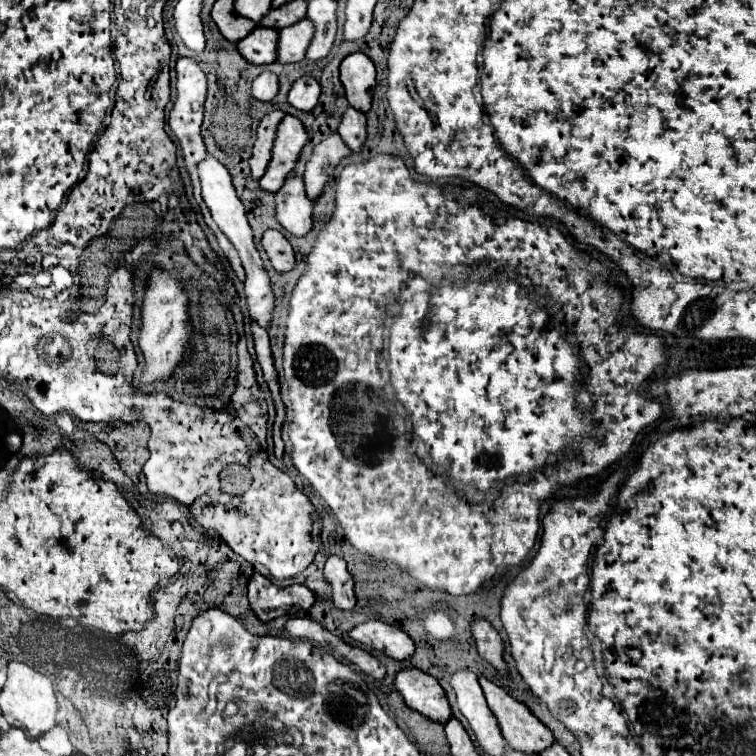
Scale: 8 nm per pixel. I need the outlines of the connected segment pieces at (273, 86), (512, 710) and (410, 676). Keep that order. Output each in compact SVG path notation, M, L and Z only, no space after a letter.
M270 71L260 73L252 81L252 97L258 101L272 101L278 93L278 77Z
M478 677L478 683L486 695L490 711L498 719L504 739L512 749L540 753L542 749L552 745L554 737L550 729L540 723L524 703L510 697L502 687L494 685L486 677Z
M416 667L400 669L394 677L394 687L410 709L438 723L446 723L450 719L450 705L446 695L432 675Z

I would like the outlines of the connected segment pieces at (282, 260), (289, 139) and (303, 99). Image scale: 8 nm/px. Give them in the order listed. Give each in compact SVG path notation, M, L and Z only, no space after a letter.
M266 231L262 237L262 247L278 273L290 271L294 267L294 251L288 239L280 231Z
M286 115L280 121L276 139L274 139L274 147L272 147L272 159L268 163L266 173L258 179L258 185L262 191L276 193L282 187L286 175L292 173L294 163L306 143L306 139L308 137L306 137L304 125L296 117Z
M300 77L294 81L290 93L288 93L288 103L300 111L310 111L316 107L320 97L320 85L314 77Z

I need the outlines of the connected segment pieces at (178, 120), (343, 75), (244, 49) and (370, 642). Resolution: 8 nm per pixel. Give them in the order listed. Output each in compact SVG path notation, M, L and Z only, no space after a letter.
M180 57L178 63L176 63L176 75L178 75L178 83L176 83L176 89L178 89L178 95L176 95L176 101L174 101L174 107L170 109L170 115L168 115L168 125L172 129L172 133L176 135L176 139L180 141L180 147L182 147L182 157L184 157L184 165L186 165L186 171L190 173L192 177L192 185L196 187L196 199L198 203L202 201L200 193L198 193L198 173L196 173L196 163L202 161L206 157L206 147L202 143L202 135L200 135L200 125L202 125L202 117L204 117L204 99L206 99L206 75L202 73L202 69L198 67L198 63L194 59L188 59L188 57Z
M352 53L340 63L340 81L346 89L346 97L358 111L368 111L372 91L376 85L376 69L368 55Z
M256 27L248 37L240 39L236 45L240 55L252 65L268 65L276 61L276 41L278 41L276 29Z
M368 619L350 629L348 635L354 641L370 649L382 651L384 655L398 661L408 659L414 653L414 641L398 625L392 625L382 619Z

